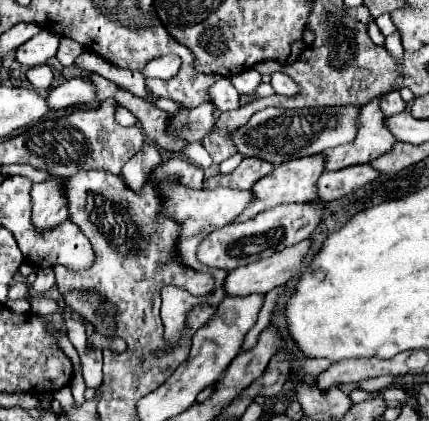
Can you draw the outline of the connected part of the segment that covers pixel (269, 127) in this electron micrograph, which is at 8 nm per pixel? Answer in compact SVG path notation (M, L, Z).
M354 105L344 106L344 108L322 108L322 110L312 108L304 116L306 134L300 138L292 138L292 132L294 132L292 130L292 110L266 108L266 110L256 112L246 122L246 126L240 126L238 130L234 130L234 134L228 134L228 138L234 142L238 154L242 154L244 158L254 156L254 158L260 158L260 160L266 160L278 166L278 162L288 162L290 158L304 158L304 156L320 154L322 150L352 142L357 133L356 123L360 109L361 106Z

